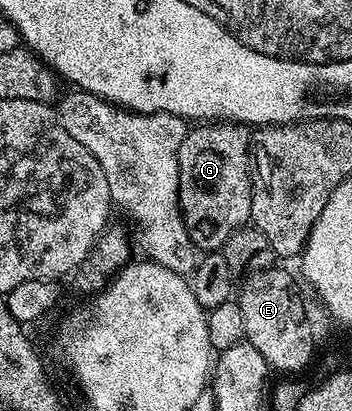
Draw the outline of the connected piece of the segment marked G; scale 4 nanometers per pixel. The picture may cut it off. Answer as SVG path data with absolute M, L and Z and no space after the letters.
M207 121L188 130L179 150L179 209L189 237L200 252L218 252L231 234L251 217L251 172L249 152L253 139L242 123Z

